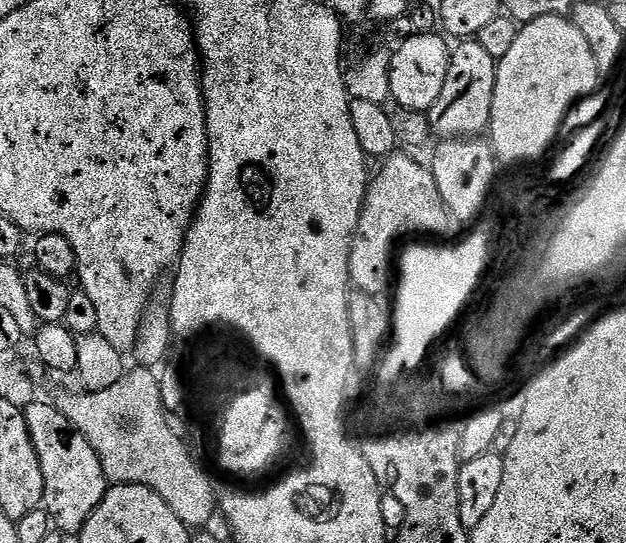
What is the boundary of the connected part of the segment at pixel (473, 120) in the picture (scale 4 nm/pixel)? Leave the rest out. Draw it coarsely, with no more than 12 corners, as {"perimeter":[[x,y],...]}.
{"perimeter":[[478,41],[450,52],[428,111],[442,140],[485,135],[498,62]]}

